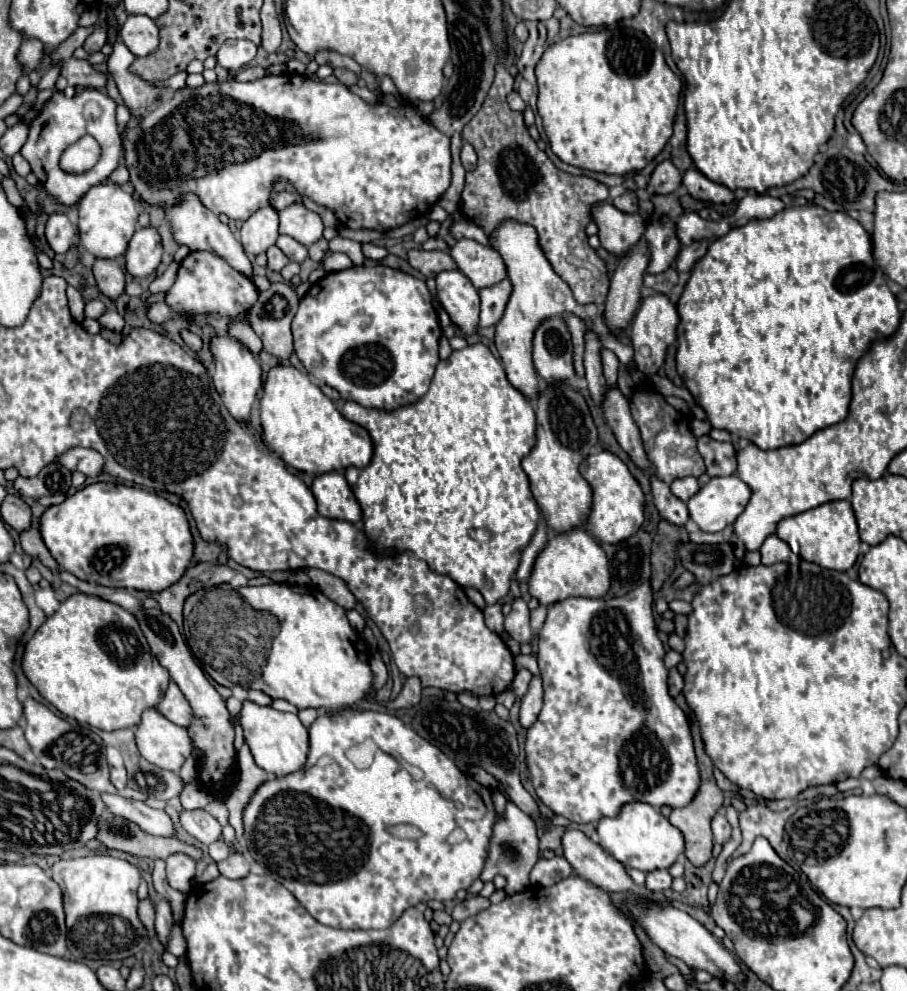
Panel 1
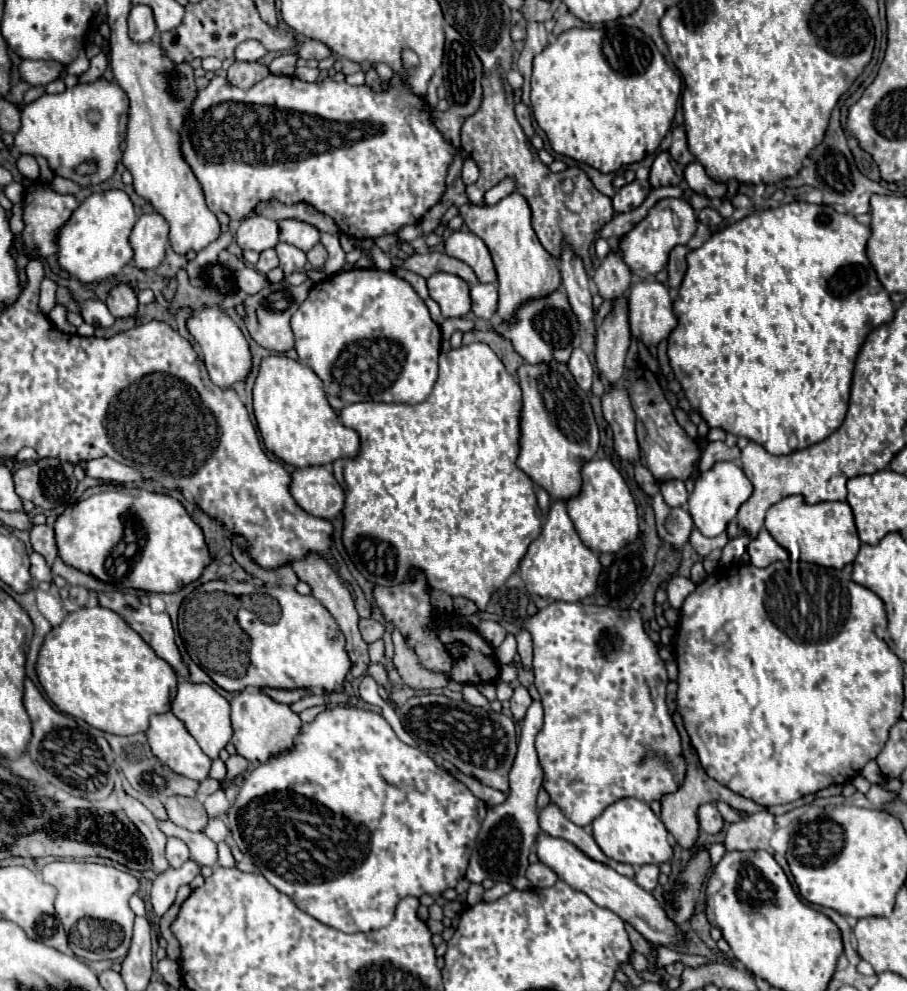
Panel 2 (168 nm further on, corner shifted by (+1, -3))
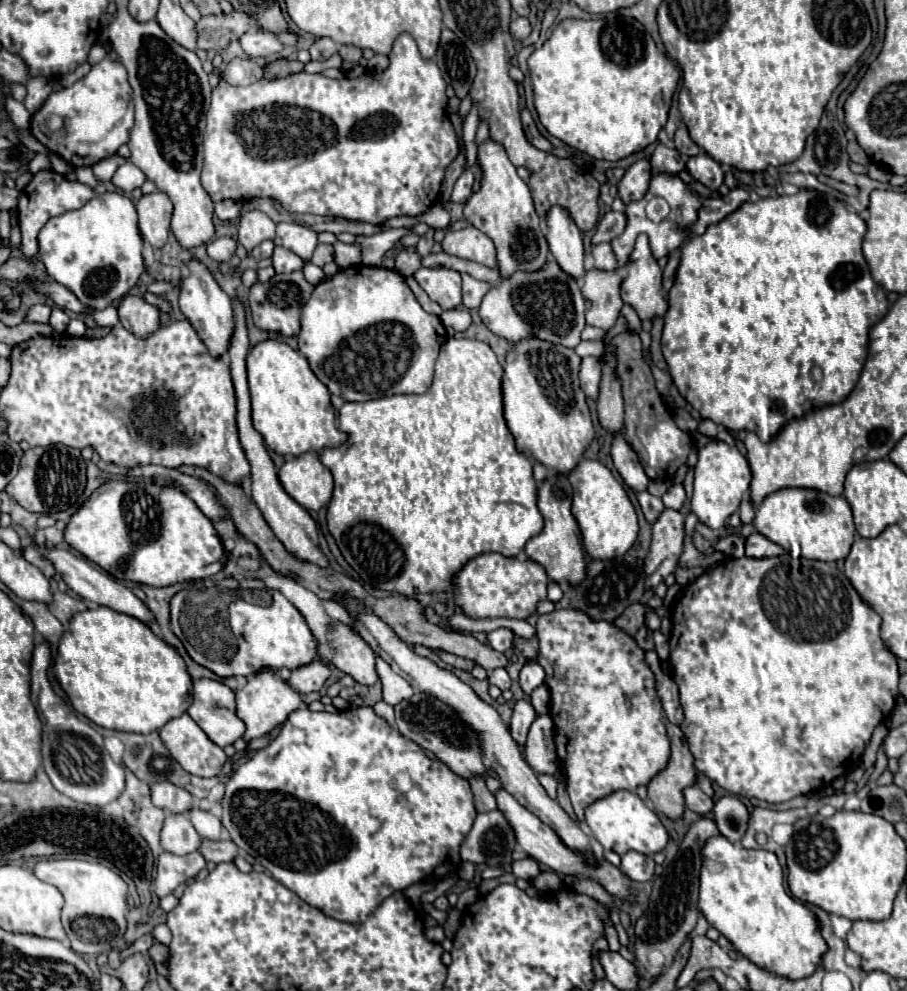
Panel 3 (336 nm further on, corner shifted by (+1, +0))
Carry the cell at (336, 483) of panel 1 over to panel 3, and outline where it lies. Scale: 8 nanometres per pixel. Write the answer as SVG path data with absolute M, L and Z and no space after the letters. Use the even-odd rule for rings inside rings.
M317 453L287 457L277 475L283 489L307 511L319 511L331 499L333 477Z

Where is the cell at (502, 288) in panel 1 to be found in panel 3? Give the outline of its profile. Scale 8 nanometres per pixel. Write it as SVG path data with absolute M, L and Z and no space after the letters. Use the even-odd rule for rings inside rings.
M463 275L463 305L467 309L475 309L481 305L481 295L485 295L485 291L489 291L489 283L473 279L471 275Z

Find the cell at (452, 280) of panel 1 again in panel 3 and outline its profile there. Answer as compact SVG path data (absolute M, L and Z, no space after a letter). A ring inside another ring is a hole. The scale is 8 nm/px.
M419 267L413 277L429 299L441 305L441 309L455 309L461 305L461 275L457 271L445 267Z

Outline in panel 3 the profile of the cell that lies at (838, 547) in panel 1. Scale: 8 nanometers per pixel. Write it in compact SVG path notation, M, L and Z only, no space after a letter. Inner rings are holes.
M787 487L767 495L755 507L753 525L757 533L781 545L792 558L837 561L849 555L855 537L853 513L845 497L833 497L817 489Z

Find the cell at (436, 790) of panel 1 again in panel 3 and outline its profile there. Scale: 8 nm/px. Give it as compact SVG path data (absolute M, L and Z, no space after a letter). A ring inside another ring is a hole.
M371 707L335 713L293 711L279 735L237 767L227 781L221 805L221 823L237 847L253 855L305 903L347 923L363 921L373 907L395 891L457 871L461 839L477 815L469 783L453 775L441 761L429 759L417 743L391 729Z

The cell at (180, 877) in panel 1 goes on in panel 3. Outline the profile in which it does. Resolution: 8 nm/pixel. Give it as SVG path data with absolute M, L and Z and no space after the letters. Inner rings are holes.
M169 813L161 831L161 847L173 855L187 855L197 851L201 837L185 813Z

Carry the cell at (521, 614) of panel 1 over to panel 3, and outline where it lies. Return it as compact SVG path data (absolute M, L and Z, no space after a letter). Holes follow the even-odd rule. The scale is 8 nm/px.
M525 663L525 667L521 669L521 677L519 677L519 685L523 693L531 695L531 691L543 685L543 681L545 681L543 667L539 663Z

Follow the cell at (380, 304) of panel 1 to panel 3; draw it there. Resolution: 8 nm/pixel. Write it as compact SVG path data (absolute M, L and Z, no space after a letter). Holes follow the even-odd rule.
M357 265L341 269L315 287L301 313L299 351L307 357L317 379L327 385L333 395L345 401L369 401L395 393L425 393L433 381L433 365L445 339L447 331L441 319L423 311L399 273L383 267ZM369 359L373 359L375 369L369 369Z

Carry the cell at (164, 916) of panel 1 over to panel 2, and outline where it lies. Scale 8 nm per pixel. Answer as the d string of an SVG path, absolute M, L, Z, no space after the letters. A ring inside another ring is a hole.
M189 860L181 868L169 868L163 874L159 874L151 888L151 904L153 904L155 914L163 916L175 902L175 894L177 894L179 886L189 884L199 872L201 870L199 870L197 862Z

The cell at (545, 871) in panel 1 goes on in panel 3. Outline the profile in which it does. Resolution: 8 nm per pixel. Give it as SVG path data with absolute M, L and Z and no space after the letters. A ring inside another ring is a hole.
M531 857L521 859L521 861L513 861L513 875L517 879L535 879L539 873L541 873L541 869L539 869L537 861Z

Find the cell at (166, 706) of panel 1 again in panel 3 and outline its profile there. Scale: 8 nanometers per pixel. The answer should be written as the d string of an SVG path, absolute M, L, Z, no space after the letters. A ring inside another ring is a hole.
M197 679L193 683L193 703L187 709L187 713L209 735L209 739L213 739L213 743L217 743L219 747L233 745L245 733L245 723L235 713L235 693L221 681Z

